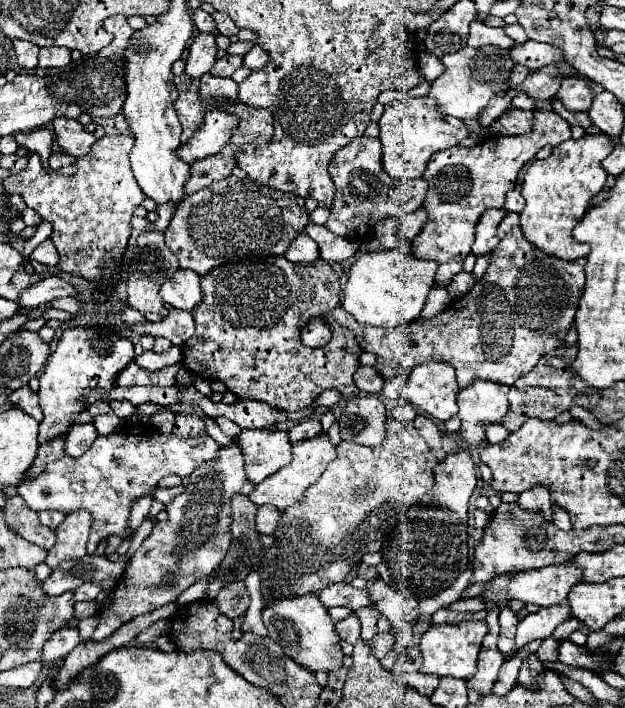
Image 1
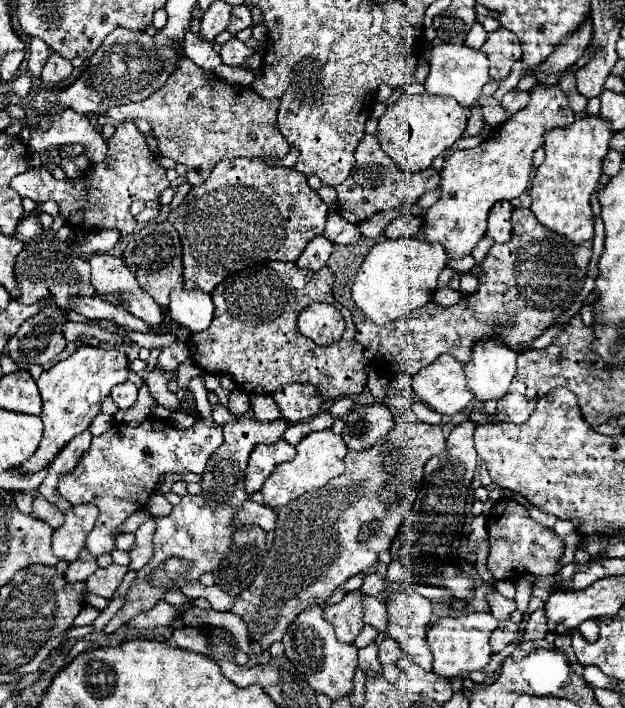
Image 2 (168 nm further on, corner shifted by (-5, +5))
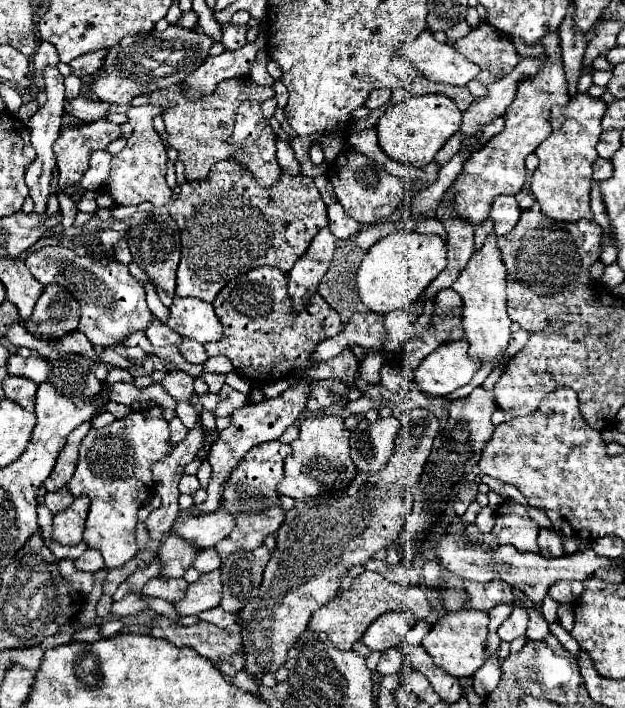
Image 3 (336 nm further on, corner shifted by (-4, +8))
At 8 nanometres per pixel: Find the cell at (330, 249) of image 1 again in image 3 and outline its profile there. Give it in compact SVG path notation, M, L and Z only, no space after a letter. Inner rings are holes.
M338 203L328 205L328 221L330 221L330 225L328 225L330 231L338 239L348 239L348 237L356 235L360 229L360 223L354 221L352 217L348 217L346 211L342 209L342 205L338 205Z

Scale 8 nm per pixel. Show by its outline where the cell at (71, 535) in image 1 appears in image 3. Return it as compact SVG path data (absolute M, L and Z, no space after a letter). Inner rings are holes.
M78 497L66 511L56 513L52 525L52 539L60 545L78 545L82 541L88 507L90 501L86 497Z

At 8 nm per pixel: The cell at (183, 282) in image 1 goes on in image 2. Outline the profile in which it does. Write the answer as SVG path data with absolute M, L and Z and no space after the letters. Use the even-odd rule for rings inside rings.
M175 290L171 292L171 302L167 308L169 316L191 332L203 332L213 320L211 296L201 290Z

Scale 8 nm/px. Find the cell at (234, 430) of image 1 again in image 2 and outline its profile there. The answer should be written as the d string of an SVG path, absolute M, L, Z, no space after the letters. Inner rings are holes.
M217 402L217 404L213 404L213 420L215 420L217 424L221 424L221 426L223 426L223 424L227 424L231 418L233 418L233 414L231 414L225 406L221 406L219 402Z

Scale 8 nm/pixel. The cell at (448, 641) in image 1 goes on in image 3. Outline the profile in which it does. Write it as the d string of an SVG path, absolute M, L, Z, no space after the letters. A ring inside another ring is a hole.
M452 611L440 617L430 633L422 639L422 645L434 659L434 665L444 669L454 677L472 677L484 661L490 657L486 651L486 635L488 635L488 613L484 611Z

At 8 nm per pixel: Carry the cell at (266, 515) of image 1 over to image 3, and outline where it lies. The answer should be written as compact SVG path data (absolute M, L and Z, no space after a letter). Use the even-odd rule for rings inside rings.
M218 509L218 513L210 513L210 517L178 517L174 521L176 533L202 549L214 547L222 537L228 537L234 525L234 515L226 509Z

